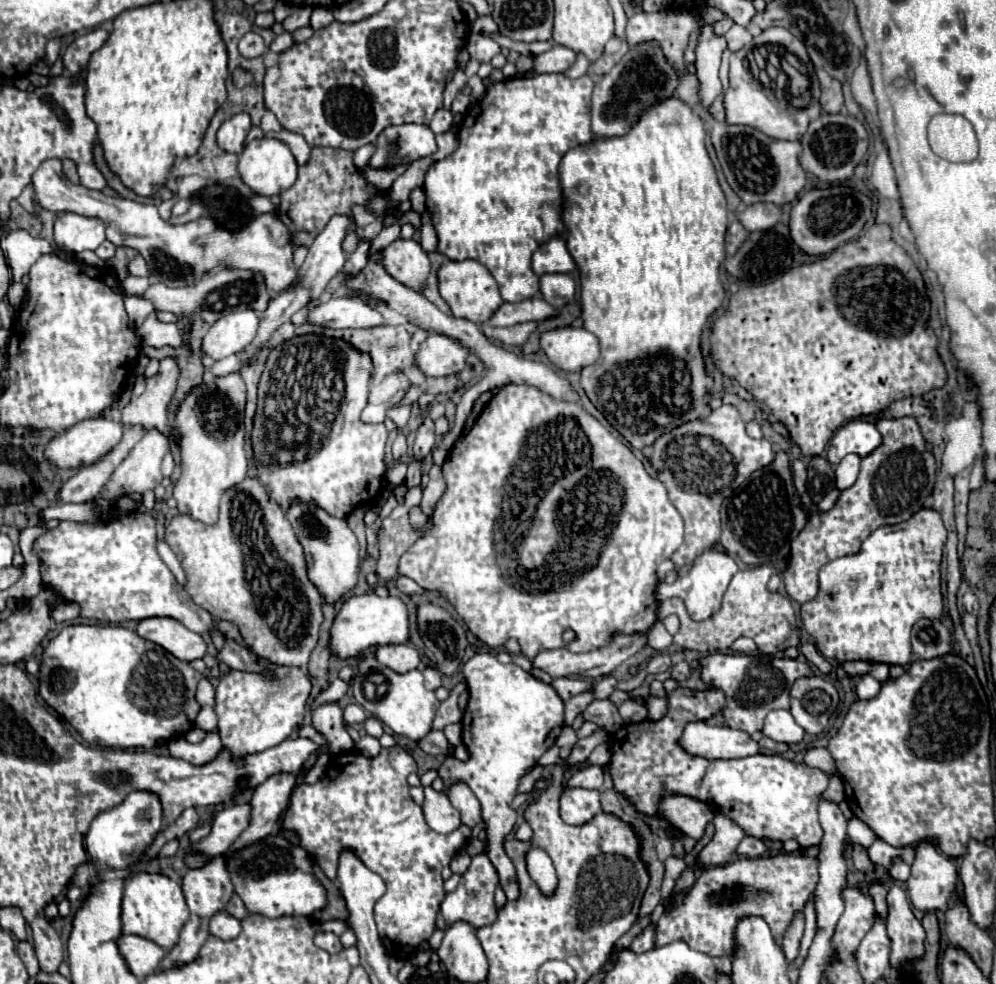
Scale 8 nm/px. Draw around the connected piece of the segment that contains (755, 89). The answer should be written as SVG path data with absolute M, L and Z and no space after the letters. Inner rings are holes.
M750 45L732 53L730 57L730 87L724 93L724 109L726 109L726 123L734 123L734 125L748 125L748 127L756 127L758 131L764 131L768 137L774 139L790 139L790 141L798 141L804 131L808 129L808 125L818 119L820 115L820 83L818 77L814 73L812 61L808 57L808 69L804 73L802 69L802 77L800 77L800 107L792 107L792 103L788 103L786 107L778 105L778 101L774 99L772 91L768 93L766 87L762 87L762 83L752 77L750 67L748 67L748 53L750 53ZM808 87L808 89L804 89ZM784 109L784 111L780 111Z

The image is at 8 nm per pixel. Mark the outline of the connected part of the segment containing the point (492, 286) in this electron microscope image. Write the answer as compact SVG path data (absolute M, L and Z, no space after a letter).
M446 261L438 271L438 287L442 299L450 305L454 317L464 317L472 323L486 323L504 303L494 277L478 261Z

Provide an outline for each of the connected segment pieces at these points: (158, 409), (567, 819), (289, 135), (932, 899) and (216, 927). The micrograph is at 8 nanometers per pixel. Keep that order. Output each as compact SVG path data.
M168 357L160 361L160 371L146 379L146 391L140 397L134 397L124 409L122 409L122 423L126 427L130 425L144 425L146 429L160 429L164 433L170 433L168 425L168 413L170 403L176 393L176 383L180 377L180 369L176 359Z
M564 789L560 797L560 817L568 825L584 825L600 813L598 791L590 789Z
M282 129L280 133L270 131L270 133L266 133L266 137L274 137L274 139L280 139L282 143L286 143L300 165L304 165L304 163L308 161L308 157L310 157L310 147L308 147L308 143L304 141L302 135L296 135L296 133L292 133L292 131L284 131L284 129Z
M924 841L916 847L916 859L912 863L912 875L908 879L910 901L920 911L946 911L952 901L958 899L958 871L950 857L938 851L932 843Z
M220 911L210 919L210 935L218 939L236 939L240 933L240 921L234 919L230 913Z

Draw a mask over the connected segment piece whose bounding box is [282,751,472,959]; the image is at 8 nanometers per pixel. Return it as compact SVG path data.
M350 751L350 753L342 753L342 755L338 755L338 757L334 757L334 759L330 761L330 771L328 771L328 779L330 779L330 781L318 781L316 785L298 785L298 787L292 791L290 805L288 805L288 809L286 809L286 813L284 813L284 819L282 819L282 827L288 829L288 831L298 833L298 837L300 837L300 847L304 847L304 849L308 851L308 855L320 865L320 869L326 873L328 879L334 879L334 877L336 877L340 855L342 855L344 851L352 851L352 853L356 853L356 857L358 857L368 869L372 869L374 873L378 873L378 875L386 881L388 891L386 891L386 895L384 895L380 901L376 902L374 906L374 919L376 925L378 925L378 933L380 933L382 945L386 947L386 951L388 951L390 957L398 957L398 959L410 959L410 957L416 953L418 945L420 945L422 941L428 941L430 935L434 933L434 929L436 929L436 915L438 915L438 909L440 909L440 899L444 899L444 887L442 887L444 881L442 881L440 871L442 871L444 865L450 863L450 859L454 857L454 853L456 853L458 849L462 849L462 845L468 841L468 837L470 837L470 833L472 833L466 825L462 825L460 829L456 829L456 831L450 833L450 835L438 835L436 831L432 831L432 829L428 827L424 815L422 815L422 809L420 809L420 807L412 801L412 797L410 797L410 787L408 787L408 783L406 783L406 779L408 779L410 773L416 773L416 761L414 761L412 757L408 757L406 751L402 751L402 753L380 753L380 755L376 755L376 757L364 757L364 755L352 753L352 751Z

